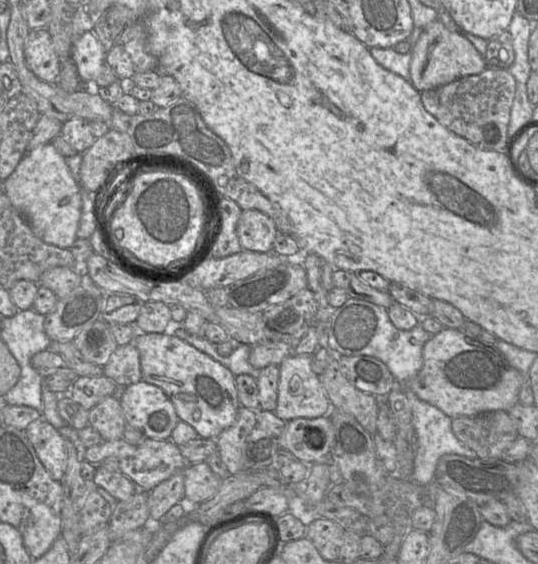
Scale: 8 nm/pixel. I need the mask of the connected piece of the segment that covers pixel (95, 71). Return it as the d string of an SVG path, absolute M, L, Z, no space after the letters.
M93 31L82 34L72 44L71 58L83 84L94 84L105 63L106 52Z

